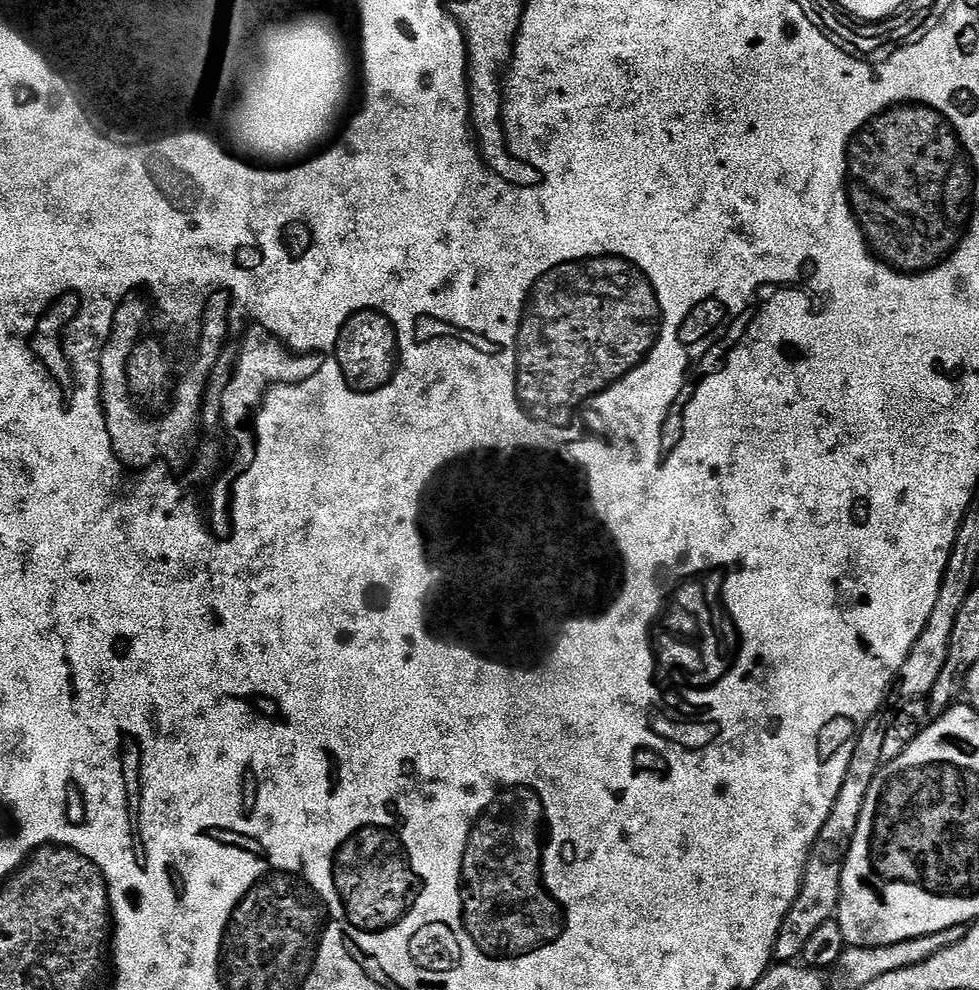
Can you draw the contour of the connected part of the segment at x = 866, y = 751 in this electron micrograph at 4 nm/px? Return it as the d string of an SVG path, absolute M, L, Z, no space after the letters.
M878 714L870 718L870 722L856 737L854 758L850 760L846 778L842 778L842 790L838 790L838 798L834 798L830 818L826 818L822 830L818 830L818 838L810 850L802 874L798 898L794 898L794 906L790 906L790 914L782 918L782 930L778 930L778 938L774 942L772 951L777 961L799 961L802 950L806 950L806 941L817 932L818 926L822 926L822 922L833 919L840 911L842 870L846 866L846 858L850 854L854 834L858 830L858 818L862 818L862 804L866 802L870 782L874 782L877 772L884 764L882 745L886 743L886 730L889 723L887 715L884 717L884 714Z

